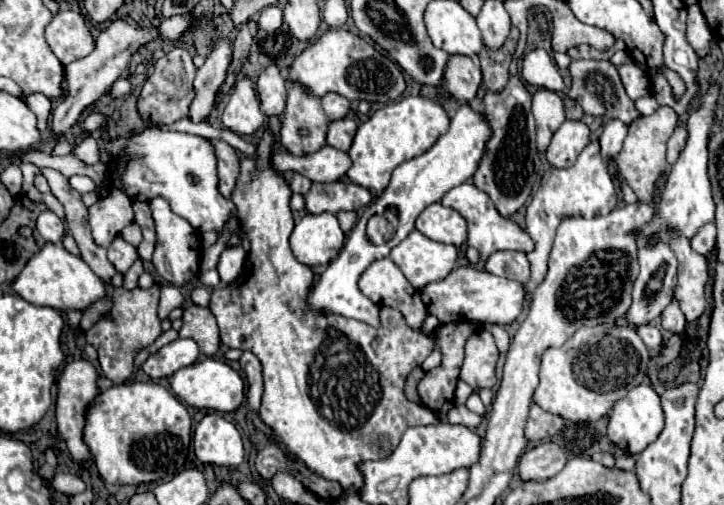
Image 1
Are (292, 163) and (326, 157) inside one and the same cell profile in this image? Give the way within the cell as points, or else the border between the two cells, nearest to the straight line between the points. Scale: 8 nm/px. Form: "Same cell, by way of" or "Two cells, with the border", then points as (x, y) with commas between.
Same cell, by way of (309, 161)

